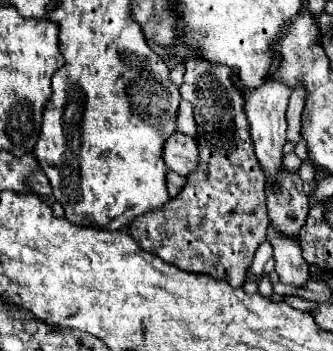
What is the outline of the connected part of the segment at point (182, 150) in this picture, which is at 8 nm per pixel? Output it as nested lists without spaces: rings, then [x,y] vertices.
[[[174,132],[172,138],[168,138],[164,144],[164,162],[172,172],[180,176],[188,176],[190,172],[194,172],[200,162],[196,138]]]

